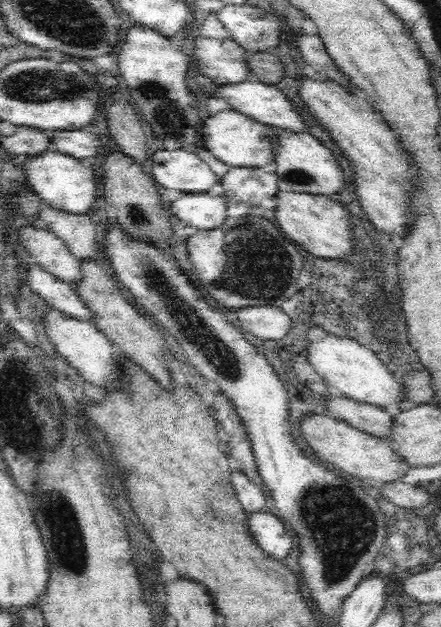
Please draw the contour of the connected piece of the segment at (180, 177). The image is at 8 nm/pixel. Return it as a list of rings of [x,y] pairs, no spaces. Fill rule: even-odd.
[[[161,148],[152,154],[149,161],[152,180],[161,190],[206,193],[218,181],[206,162],[186,151]]]

